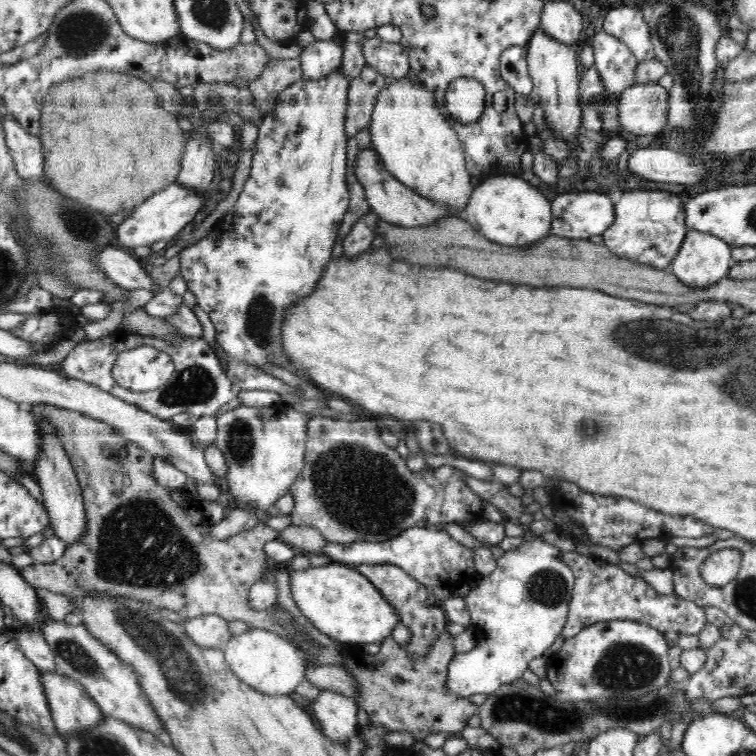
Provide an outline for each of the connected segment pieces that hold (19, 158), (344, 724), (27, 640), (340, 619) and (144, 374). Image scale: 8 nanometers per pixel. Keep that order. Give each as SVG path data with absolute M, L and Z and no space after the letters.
M9 112L1 120L17 175L25 181L38 179L38 182L41 182L42 178L45 178L41 139L21 128Z
M320 690L313 700L313 718L320 724L324 736L337 744L348 744L350 737L358 734L356 716L358 707L354 698L344 696L336 691Z
M16 625L13 632L24 656L27 656L39 670L56 671L54 651L39 630Z
M331 562L321 567L288 572L292 596L302 614L328 637L342 644L377 643L390 637L398 624L398 613L374 584L353 566Z
M140 345L121 352L112 365L112 376L133 393L153 392L168 382L175 364L168 353L150 345Z

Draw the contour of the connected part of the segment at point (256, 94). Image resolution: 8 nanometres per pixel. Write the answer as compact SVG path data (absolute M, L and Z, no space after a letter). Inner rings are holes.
M269 60L263 71L247 84L253 96L253 105L262 113L270 112L277 103L278 95L290 85L303 82L301 61Z

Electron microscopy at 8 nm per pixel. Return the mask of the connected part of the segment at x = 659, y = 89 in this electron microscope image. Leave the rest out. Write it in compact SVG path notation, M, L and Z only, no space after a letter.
M636 83L618 96L618 117L623 132L659 135L667 125L669 92L657 83Z

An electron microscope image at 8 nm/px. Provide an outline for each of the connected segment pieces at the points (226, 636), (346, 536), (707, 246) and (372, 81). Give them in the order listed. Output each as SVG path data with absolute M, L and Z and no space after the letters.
M202 615L188 619L185 625L186 634L197 645L204 648L223 648L231 639L228 621L218 615Z
M322 415L313 416L308 421L305 464L296 482L292 483L290 494L295 503L290 513L293 525L316 528L326 541L334 544L386 542L416 526L445 530L447 523L456 523L464 528L466 524L484 520L483 500L468 488L464 472L448 465L412 472L406 460L382 442L380 432L360 430L354 428L352 421Z
M687 230L684 242L676 256L672 259L670 272L690 288L706 288L720 282L728 277L730 268L734 262L732 260L731 248L720 237L710 233Z
M368 65L362 69L360 76L351 80L348 86L345 119L345 132L348 138L369 127L378 93L386 86L388 80L384 74Z

